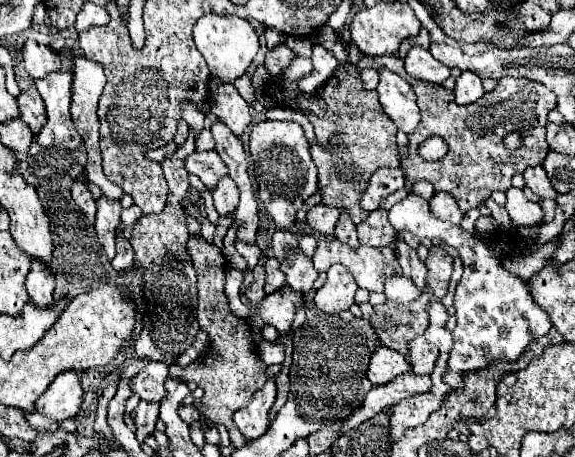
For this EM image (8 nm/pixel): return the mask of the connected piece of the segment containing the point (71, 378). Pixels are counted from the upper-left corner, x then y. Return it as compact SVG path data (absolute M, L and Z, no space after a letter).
M61 372L53 384L37 398L37 412L45 418L59 422L65 418L73 418L81 408L83 388L77 372Z

